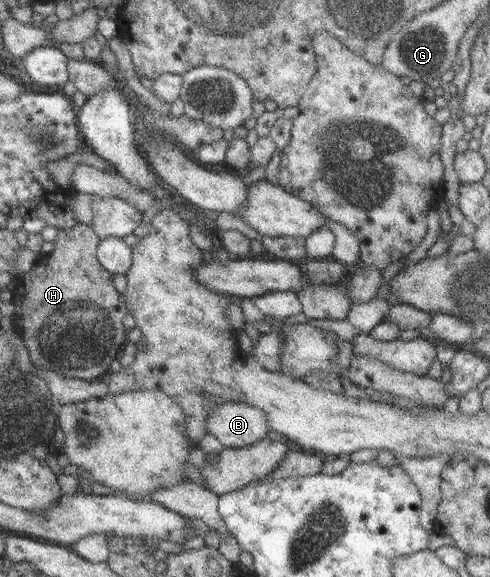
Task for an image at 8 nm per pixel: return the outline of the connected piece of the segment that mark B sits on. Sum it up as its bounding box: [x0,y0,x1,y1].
[204,402,267,448]

